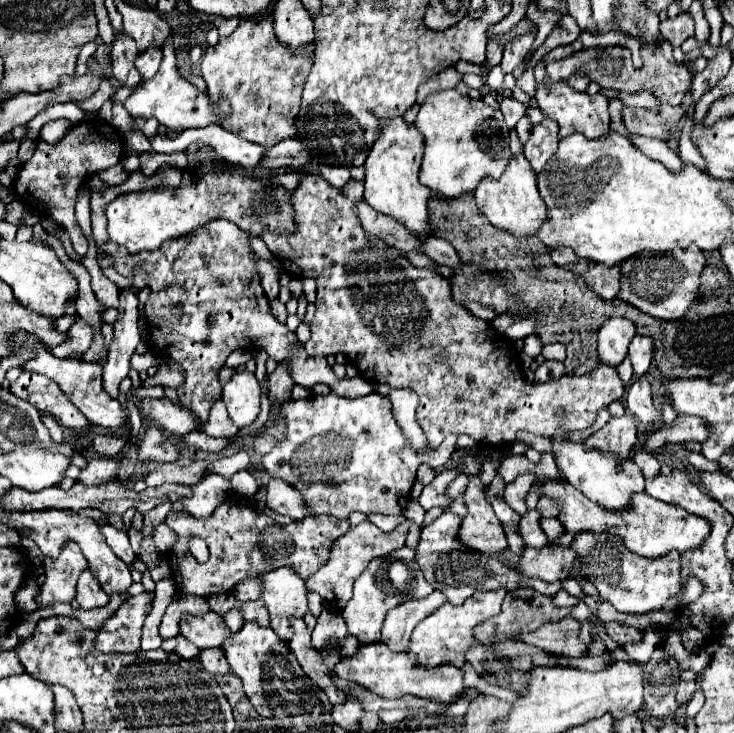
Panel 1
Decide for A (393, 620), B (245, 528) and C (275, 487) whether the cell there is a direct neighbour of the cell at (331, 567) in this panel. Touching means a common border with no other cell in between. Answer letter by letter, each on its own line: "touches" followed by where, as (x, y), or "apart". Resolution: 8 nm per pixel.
A: apart
B: touches (328, 554)
C: apart

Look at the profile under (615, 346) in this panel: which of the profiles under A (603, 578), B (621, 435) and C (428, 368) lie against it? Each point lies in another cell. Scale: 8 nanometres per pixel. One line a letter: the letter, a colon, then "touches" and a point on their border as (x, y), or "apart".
A: apart
B: apart
C: touches (608, 365)

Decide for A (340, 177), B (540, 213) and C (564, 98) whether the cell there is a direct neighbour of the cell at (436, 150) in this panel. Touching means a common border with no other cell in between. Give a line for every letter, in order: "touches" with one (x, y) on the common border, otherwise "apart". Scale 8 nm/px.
A: apart
B: touches (493, 176)
C: apart

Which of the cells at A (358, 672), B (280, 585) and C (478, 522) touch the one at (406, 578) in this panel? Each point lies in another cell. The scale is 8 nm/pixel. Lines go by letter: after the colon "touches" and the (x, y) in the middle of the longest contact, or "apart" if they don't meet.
A: touches (370, 643)
B: apart
C: apart

